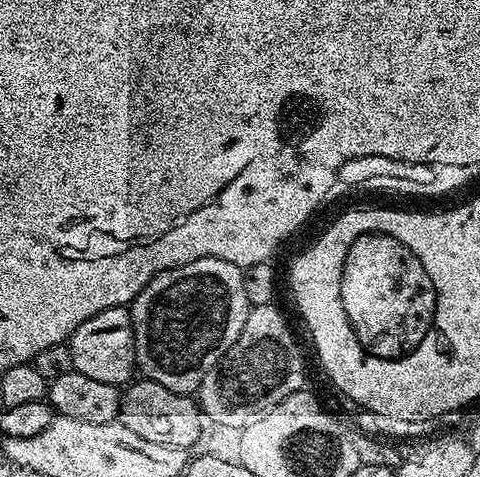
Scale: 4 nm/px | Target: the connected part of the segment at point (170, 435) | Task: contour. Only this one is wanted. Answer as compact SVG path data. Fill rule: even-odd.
M135 379L122 392L120 423L128 426L132 434L144 438L144 442L160 442L160 446L193 449L193 444L202 436L202 420L203 413L193 395L173 392L168 390L168 386L160 386L151 380Z

